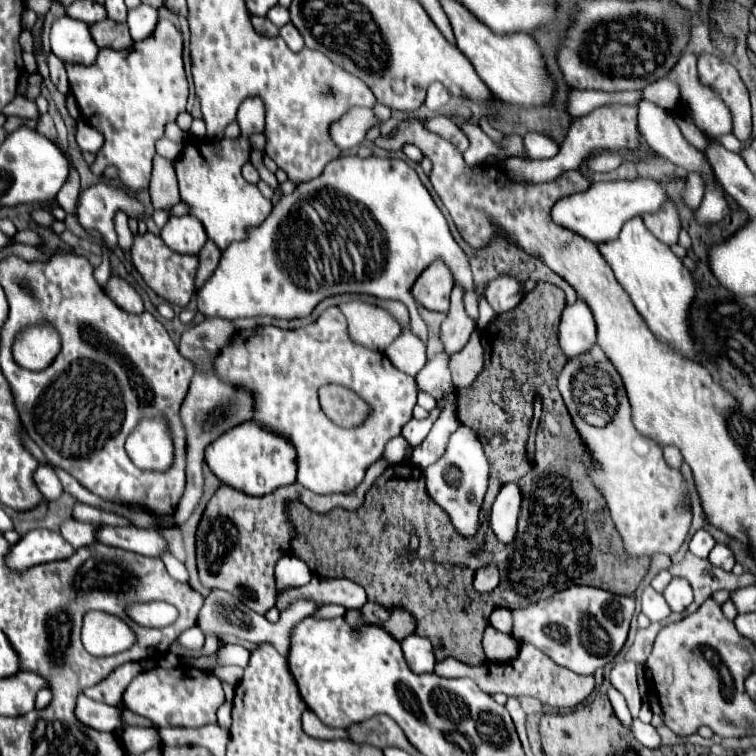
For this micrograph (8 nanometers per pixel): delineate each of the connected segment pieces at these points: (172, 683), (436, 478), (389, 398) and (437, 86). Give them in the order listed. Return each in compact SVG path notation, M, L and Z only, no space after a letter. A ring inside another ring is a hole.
M179 665L173 669L149 669L139 673L127 691L123 703L137 715L151 719L157 727L203 727L217 723L217 709L225 701L219 679L203 669ZM199 705L199 709L197 709Z
M461 425L449 439L445 455L427 467L427 493L429 497L451 517L455 531L461 537L473 537L479 529L479 511L483 505L483 497L487 493L489 481L489 465L481 447L479 437L473 429Z
M337 307L325 309L317 321L299 329L239 331L227 351L217 357L215 371L227 383L253 391L255 421L291 437L299 465L297 481L319 495L351 493L363 481L369 465L381 457L385 443L401 435L417 403L415 379L397 371L385 353L351 341L345 317ZM327 383L349 387L371 405L373 411L361 427L341 429L321 411L317 391Z
M433 83L429 89L427 89L427 99L425 99L425 105L433 111L439 111L447 101L449 101L449 91L441 85L441 83Z

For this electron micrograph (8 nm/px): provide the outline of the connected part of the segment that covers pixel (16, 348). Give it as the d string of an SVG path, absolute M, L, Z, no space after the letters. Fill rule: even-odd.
M49 323L23 329L13 343L13 359L29 371L41 371L53 363L61 351L61 337Z

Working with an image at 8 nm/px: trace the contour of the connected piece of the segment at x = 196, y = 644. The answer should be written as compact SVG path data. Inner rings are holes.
M197 625L181 633L181 645L187 649L201 649L203 643L205 643L205 635Z

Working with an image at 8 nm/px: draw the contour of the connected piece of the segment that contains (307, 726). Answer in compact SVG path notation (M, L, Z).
M307 709L303 713L303 731L309 735L309 737L315 737L315 739L347 739L347 731L345 729L331 729L331 727L325 727L317 715Z

